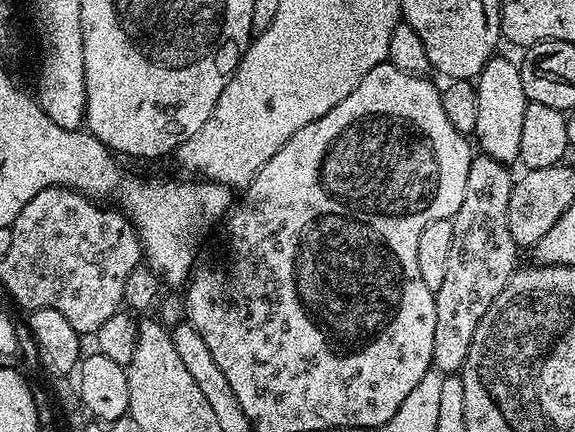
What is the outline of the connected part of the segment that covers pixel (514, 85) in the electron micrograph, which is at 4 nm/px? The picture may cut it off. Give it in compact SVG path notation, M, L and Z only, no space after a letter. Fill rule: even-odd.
M493 57L477 77L477 125L473 132L474 142L479 142L478 150L490 159L511 165L519 158L521 149L521 125L525 122L525 109L528 99L521 85L521 73L518 62L513 58L499 59ZM476 139L476 140L475 140Z

